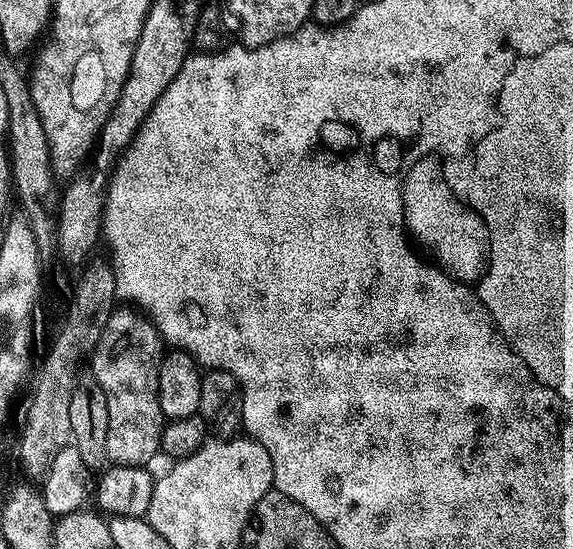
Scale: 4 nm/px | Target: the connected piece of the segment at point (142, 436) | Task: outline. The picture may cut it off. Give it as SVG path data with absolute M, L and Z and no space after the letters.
M116 309L105 324L101 340L97 340L89 355L89 370L101 386L101 391L105 392L108 405L109 424L105 445L107 462L116 466L146 467L147 461L155 453L160 453L165 427L157 392L159 359L165 353L165 342L159 337L150 318L127 310Z

